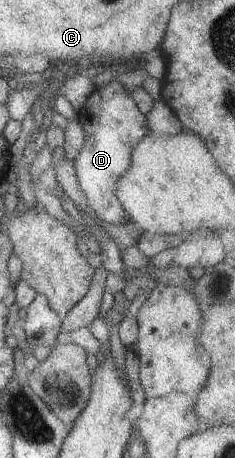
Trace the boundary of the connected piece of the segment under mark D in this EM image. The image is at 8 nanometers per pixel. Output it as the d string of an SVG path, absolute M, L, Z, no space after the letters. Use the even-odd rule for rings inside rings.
M115 79L95 89L88 96L79 115L84 144L73 162L78 188L97 221L112 226L125 224L129 217L114 196L114 184L130 166L130 152L134 144L149 132L146 117L140 113L130 93Z

